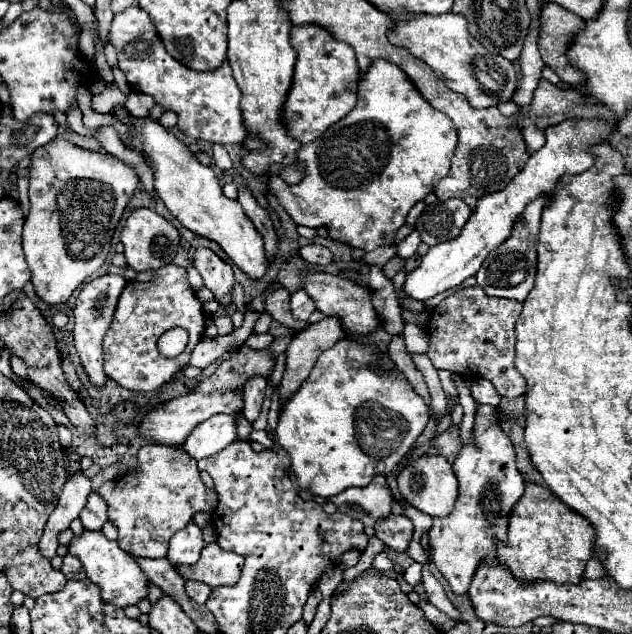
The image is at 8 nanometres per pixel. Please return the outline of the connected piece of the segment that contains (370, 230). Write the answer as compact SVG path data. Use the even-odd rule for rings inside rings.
M377 60L359 82L355 108L329 126L319 140L299 148L301 154L297 154L297 160L307 166L305 178L299 184L289 186L279 174L271 172L273 178L269 178L269 188L297 224L327 228L331 240L369 252L379 246L395 244L395 234L405 224L409 210L431 194L437 182L449 172L455 146L457 132L453 122L445 114L433 110L433 106L417 94L417 88L413 88L403 70L387 60Z

